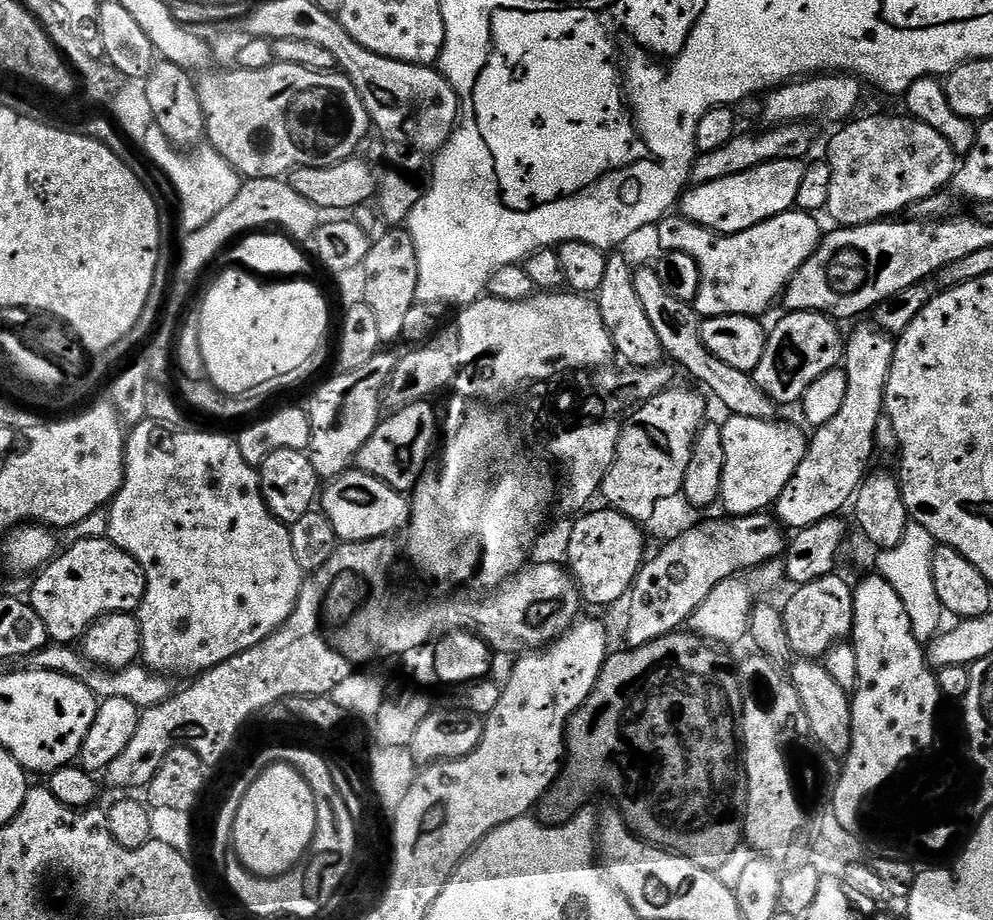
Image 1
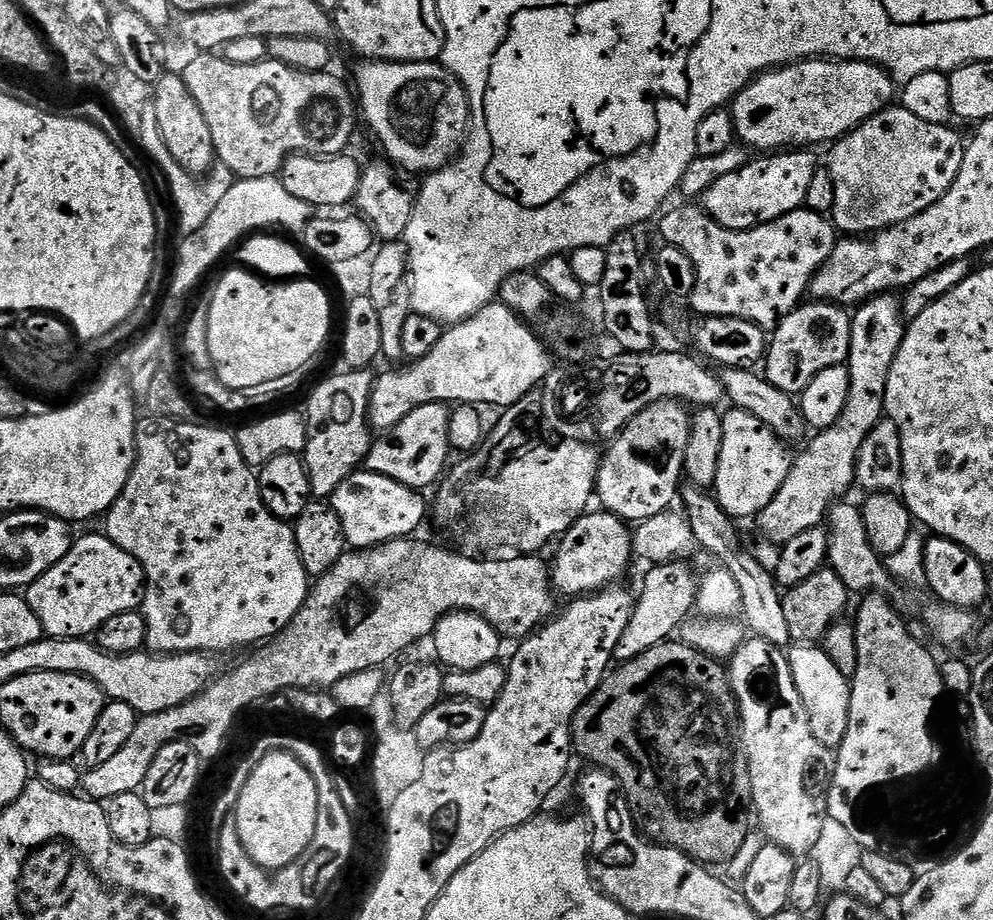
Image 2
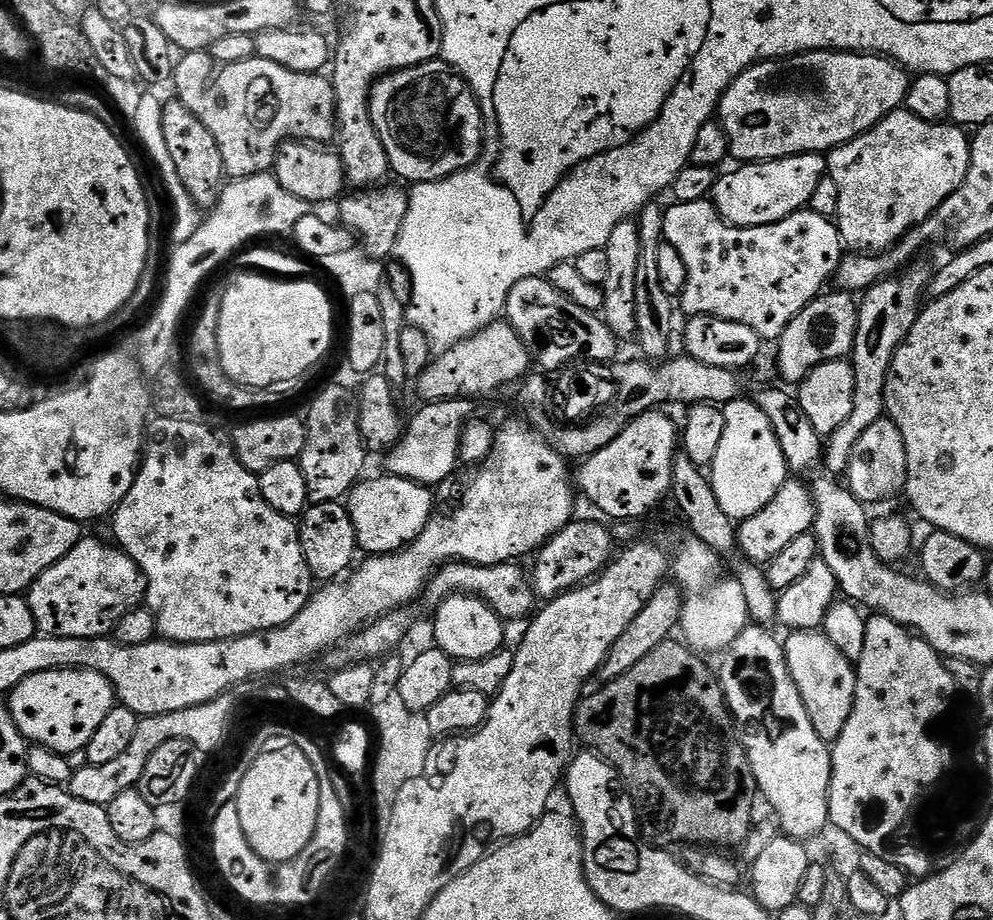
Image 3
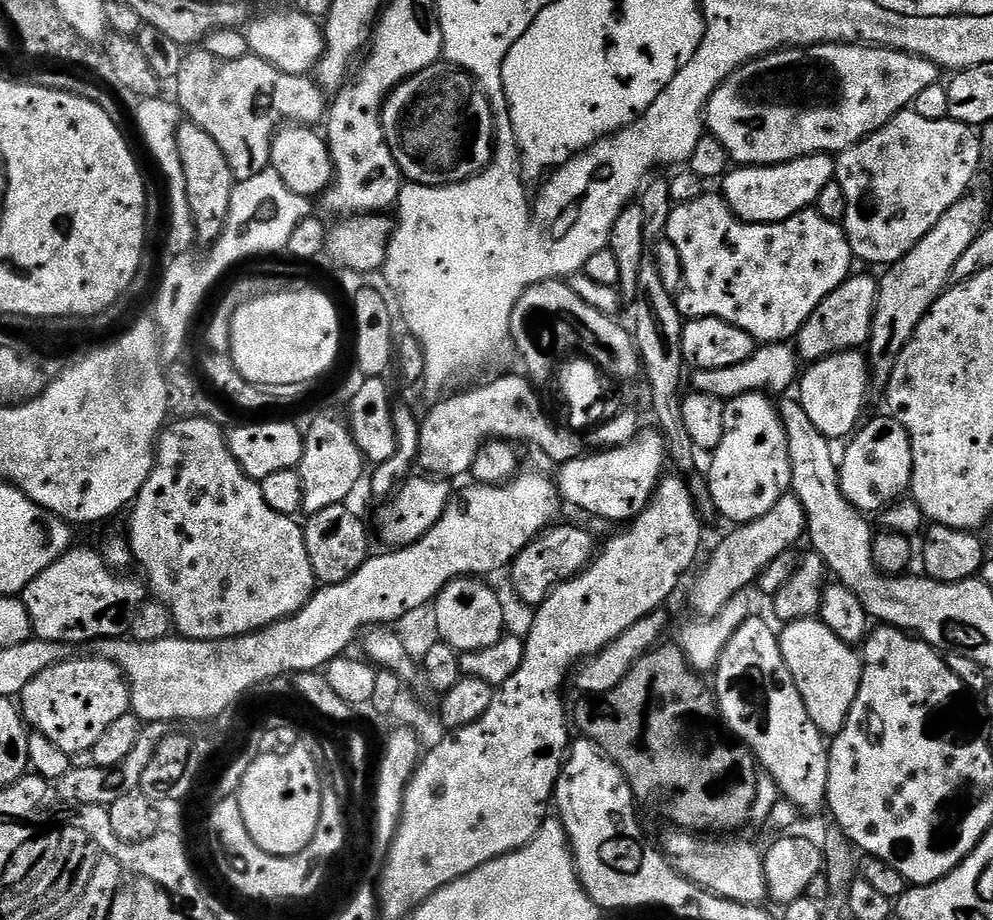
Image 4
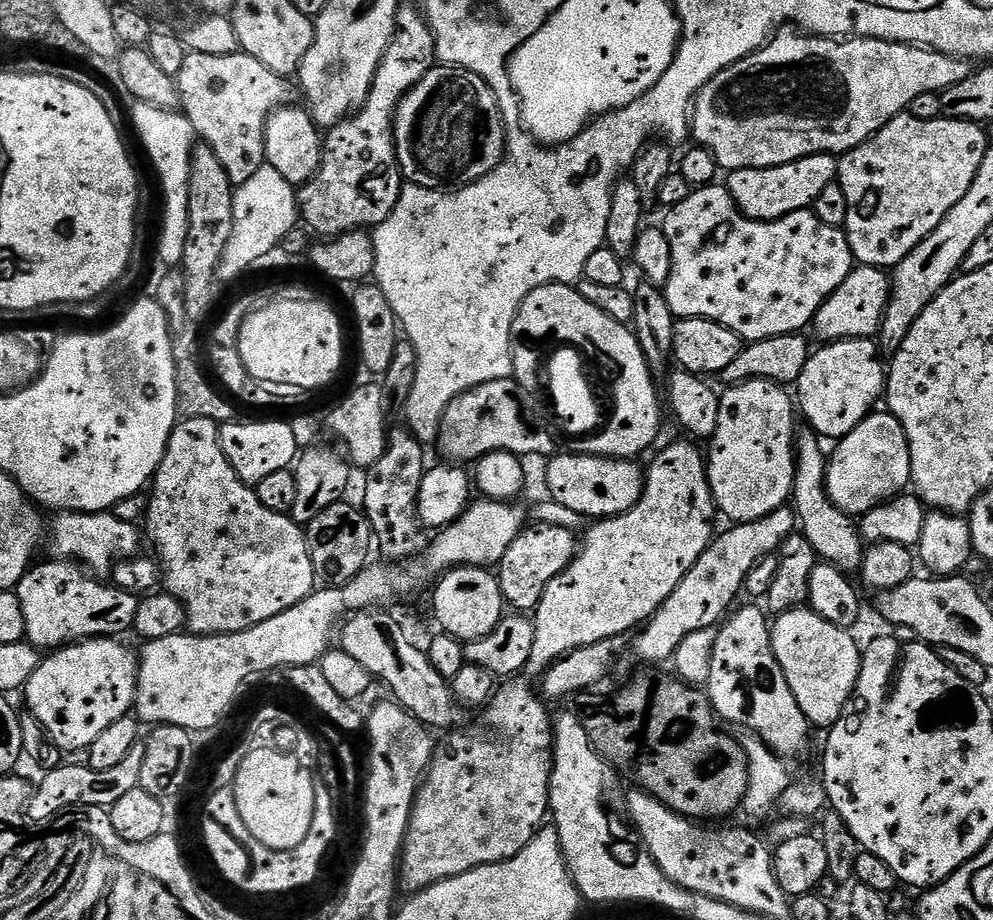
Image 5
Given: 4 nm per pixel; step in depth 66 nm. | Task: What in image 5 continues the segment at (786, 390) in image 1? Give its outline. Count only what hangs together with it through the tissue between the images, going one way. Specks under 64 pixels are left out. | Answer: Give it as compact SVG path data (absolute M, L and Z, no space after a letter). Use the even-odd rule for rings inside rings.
M867 266L853 267L852 272L822 302L820 309L816 311L814 329L821 336L821 341L833 340L866 340L875 337L880 330L880 323L884 320L884 311L892 297L892 282L889 273L882 268L870 268Z

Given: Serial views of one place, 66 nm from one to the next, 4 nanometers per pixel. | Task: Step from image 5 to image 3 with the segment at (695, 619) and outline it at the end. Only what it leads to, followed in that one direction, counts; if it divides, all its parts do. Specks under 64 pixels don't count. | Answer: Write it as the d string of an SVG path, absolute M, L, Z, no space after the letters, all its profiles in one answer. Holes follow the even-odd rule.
M788 479L778 490L778 494L774 494L774 498L770 502L766 502L766 506L762 506L762 510L758 510L758 514L739 521L736 530L736 542L739 555L744 555L741 557L743 557L745 561L761 566L767 565L768 561L773 560L789 542L794 542L794 538L813 531L816 522L816 504L812 501L812 490L807 483L799 484L796 480L799 479Z

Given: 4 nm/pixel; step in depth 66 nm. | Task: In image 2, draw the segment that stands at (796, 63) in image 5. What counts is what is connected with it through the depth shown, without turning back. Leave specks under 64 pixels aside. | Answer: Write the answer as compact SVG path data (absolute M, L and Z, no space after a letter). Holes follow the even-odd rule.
M813 58L760 73L731 101L730 111L734 118L737 141L745 149L757 148L760 154L776 154L781 150L804 150L816 146L812 144L827 145L841 140L847 132L853 132L862 122L889 107L897 92L892 77L877 64L868 64L864 60Z

